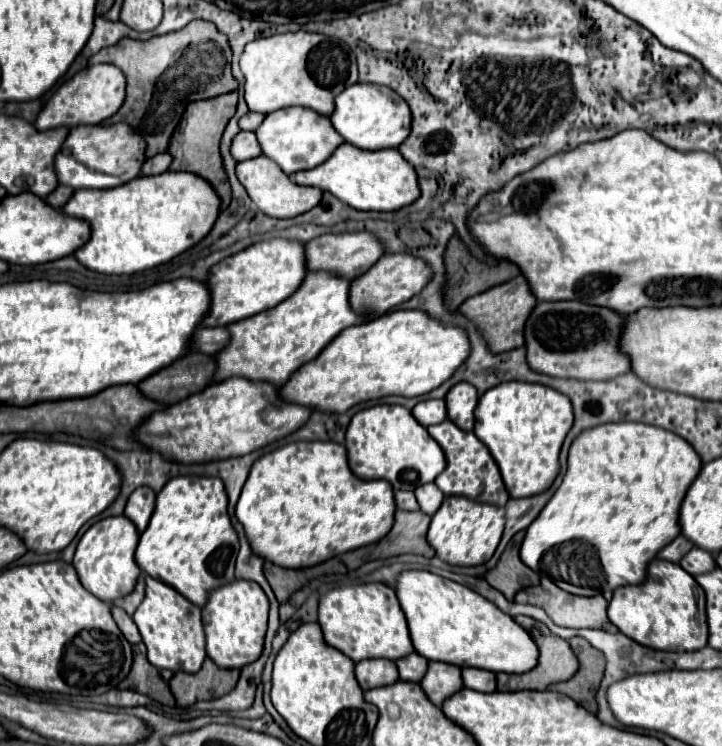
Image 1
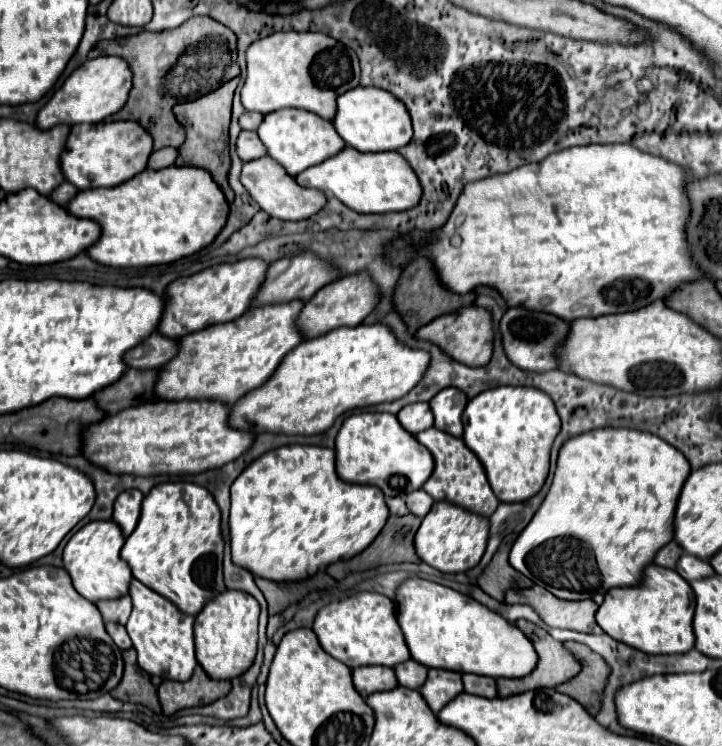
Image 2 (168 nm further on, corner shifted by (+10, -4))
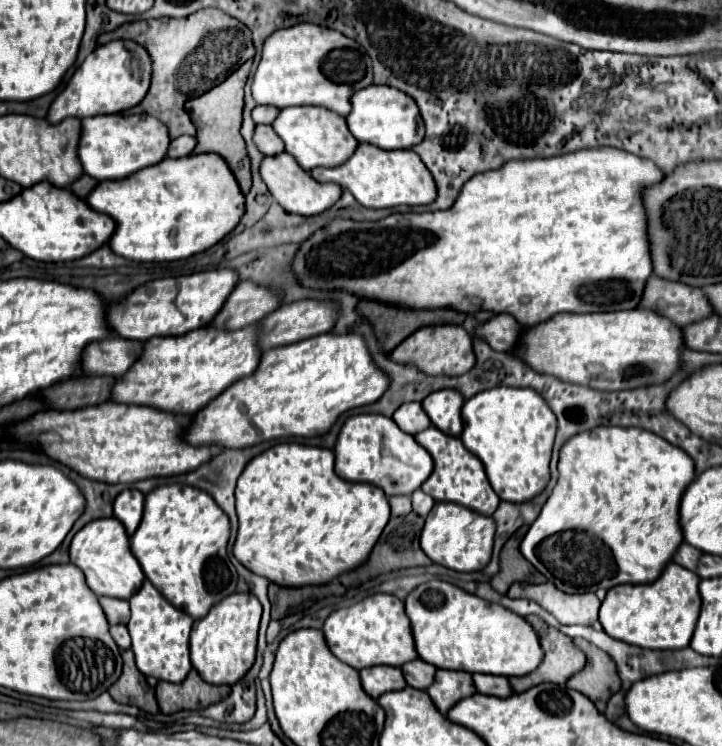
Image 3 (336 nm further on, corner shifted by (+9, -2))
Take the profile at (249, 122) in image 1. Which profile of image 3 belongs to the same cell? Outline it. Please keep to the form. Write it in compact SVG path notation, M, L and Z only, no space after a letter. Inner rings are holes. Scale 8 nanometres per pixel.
M256 106L252 110L252 118L256 124L272 124L278 114L280 110L276 106Z

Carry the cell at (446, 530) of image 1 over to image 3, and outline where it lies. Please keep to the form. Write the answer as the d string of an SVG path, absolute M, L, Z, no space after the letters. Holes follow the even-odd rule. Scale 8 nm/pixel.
M436 502L436 506L426 516L420 546L428 554L428 558L436 564L448 566L458 572L478 572L490 562L494 530L496 526L490 516L482 516L460 504Z

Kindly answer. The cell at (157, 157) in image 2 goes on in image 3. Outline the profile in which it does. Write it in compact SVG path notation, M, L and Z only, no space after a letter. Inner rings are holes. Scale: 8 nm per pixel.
M180 136L176 140L172 140L170 144L170 150L168 150L168 156L170 158L180 158L180 156L186 156L194 150L196 146L196 136Z

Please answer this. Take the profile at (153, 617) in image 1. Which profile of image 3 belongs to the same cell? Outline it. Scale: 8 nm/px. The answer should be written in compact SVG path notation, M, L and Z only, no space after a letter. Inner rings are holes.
M144 580L142 588L128 602L132 612L128 630L132 636L132 652L136 654L138 670L144 676L152 676L156 680L182 682L192 670L188 636L194 620L186 612L174 608L148 580Z

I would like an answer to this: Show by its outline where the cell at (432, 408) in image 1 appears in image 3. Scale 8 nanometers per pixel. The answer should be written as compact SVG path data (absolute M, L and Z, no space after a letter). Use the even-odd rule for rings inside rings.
M408 402L402 404L396 412L394 412L394 422L400 426L400 430L404 430L406 434L418 434L422 430L426 430L430 426L430 418L426 416L426 412L422 410L420 402Z

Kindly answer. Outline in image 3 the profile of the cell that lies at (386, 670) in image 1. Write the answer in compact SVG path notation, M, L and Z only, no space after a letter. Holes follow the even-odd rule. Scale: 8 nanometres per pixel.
M372 666L360 672L362 686L372 698L380 698L384 692L394 692L406 688L406 680L400 668L392 666Z

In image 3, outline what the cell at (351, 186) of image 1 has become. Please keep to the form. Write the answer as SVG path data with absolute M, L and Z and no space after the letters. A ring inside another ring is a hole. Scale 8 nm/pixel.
M360 144L354 156L344 164L336 168L314 168L310 174L318 182L336 182L344 190L350 190L366 208L420 206L432 204L436 198L434 178L414 150L382 150L372 144Z

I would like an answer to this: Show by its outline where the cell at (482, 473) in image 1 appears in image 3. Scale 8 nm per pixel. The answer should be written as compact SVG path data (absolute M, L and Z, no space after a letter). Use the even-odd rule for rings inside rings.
M430 426L428 430L422 430L414 438L434 458L434 470L432 470L430 478L422 484L422 490L426 494L430 494L436 502L444 502L444 500L446 502L456 502L456 504L462 504L470 510L476 510L476 512L484 514L484 516L494 514L494 510L500 504L500 498L496 496L496 492L490 486L482 462L470 450L464 448L460 438L448 436L448 434L440 432L436 426Z

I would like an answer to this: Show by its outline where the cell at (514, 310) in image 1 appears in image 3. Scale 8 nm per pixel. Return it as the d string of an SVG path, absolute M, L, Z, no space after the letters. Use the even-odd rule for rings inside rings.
M426 326L396 346L390 352L390 360L406 366L412 364L430 376L458 376L474 366L476 356L472 352L472 338L462 326Z

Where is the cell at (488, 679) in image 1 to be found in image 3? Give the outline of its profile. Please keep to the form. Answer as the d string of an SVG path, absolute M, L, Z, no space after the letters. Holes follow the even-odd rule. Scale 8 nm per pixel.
M474 674L474 684L480 694L490 694L498 698L508 698L514 692L510 690L510 682L506 676L492 676L492 674Z

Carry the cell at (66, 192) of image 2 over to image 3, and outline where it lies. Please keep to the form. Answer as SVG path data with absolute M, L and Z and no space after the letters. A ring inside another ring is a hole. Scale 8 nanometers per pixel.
M220 154L164 158L160 164L142 168L124 180L96 184L96 178L82 174L70 190L78 198L92 192L86 198L90 208L108 214L118 224L110 248L136 262L170 262L204 252L230 234L246 210L242 190Z

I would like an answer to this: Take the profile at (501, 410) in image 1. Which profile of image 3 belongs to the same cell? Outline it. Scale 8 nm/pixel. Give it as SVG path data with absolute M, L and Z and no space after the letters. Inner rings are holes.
M498 386L470 398L462 408L464 432L460 440L476 454L500 500L522 504L538 496L550 480L550 454L556 418L546 400L530 388Z

